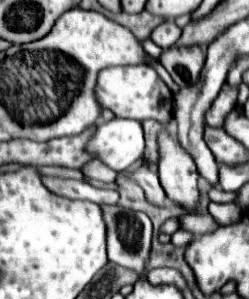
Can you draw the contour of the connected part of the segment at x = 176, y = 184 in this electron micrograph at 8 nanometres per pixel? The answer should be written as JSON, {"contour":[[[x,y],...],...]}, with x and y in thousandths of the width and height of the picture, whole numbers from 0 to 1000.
{"contour":[[[675,428],[643,435],[635,488],[635,582],[667,656],[707,682],[779,702],[795,682],[795,569],[771,522]]]}

